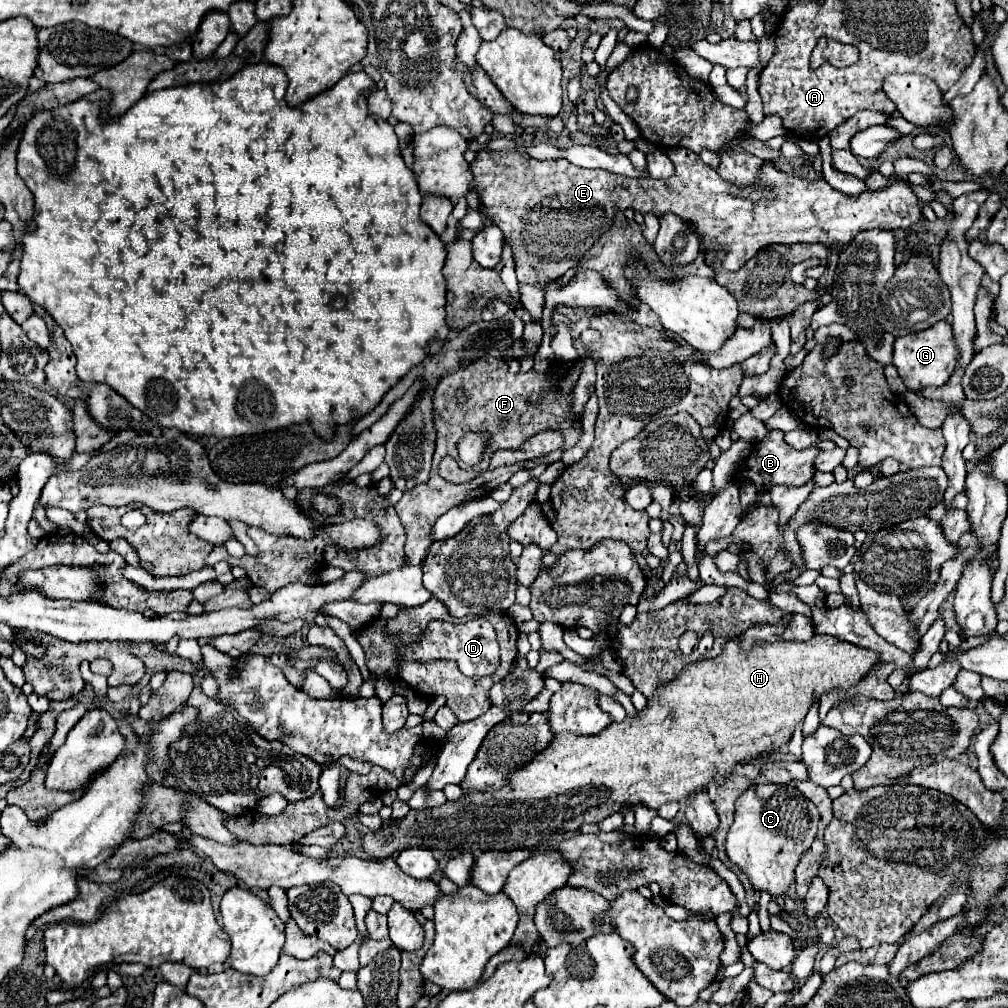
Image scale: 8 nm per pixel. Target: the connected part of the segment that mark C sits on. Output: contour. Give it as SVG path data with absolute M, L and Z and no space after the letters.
M754 784L736 800L734 822L726 834L726 854L746 872L756 890L766 890L774 898L778 898L794 882L794 868L802 852L808 850L808 846L814 842L818 822L818 808L806 796L802 796L794 784Z

